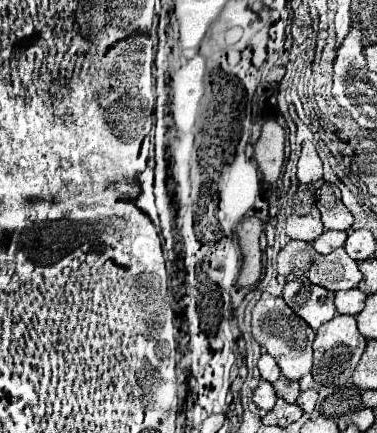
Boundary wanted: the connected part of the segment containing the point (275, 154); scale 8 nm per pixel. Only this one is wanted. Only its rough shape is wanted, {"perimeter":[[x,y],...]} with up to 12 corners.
{"perimeter":[[262,125],[254,159],[266,183],[276,183],[284,165],[284,129]]}

